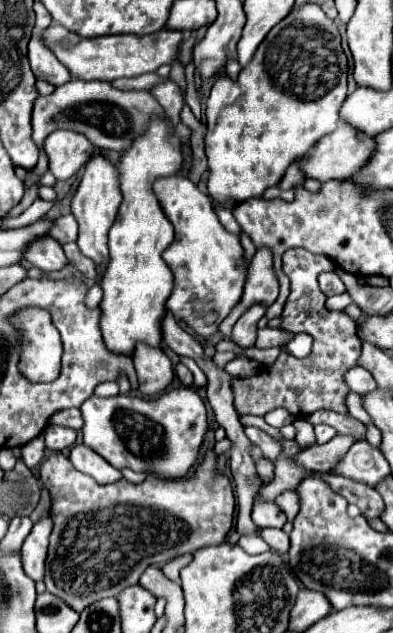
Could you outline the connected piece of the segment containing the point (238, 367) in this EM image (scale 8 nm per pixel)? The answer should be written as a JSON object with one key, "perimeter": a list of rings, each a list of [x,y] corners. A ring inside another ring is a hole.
{"perimeter":[[[244,355],[236,357],[234,361],[230,361],[230,363],[224,367],[224,371],[226,371],[230,377],[250,377],[250,375],[258,373],[258,369],[260,369],[260,363],[248,359],[248,357],[244,357]]]}

